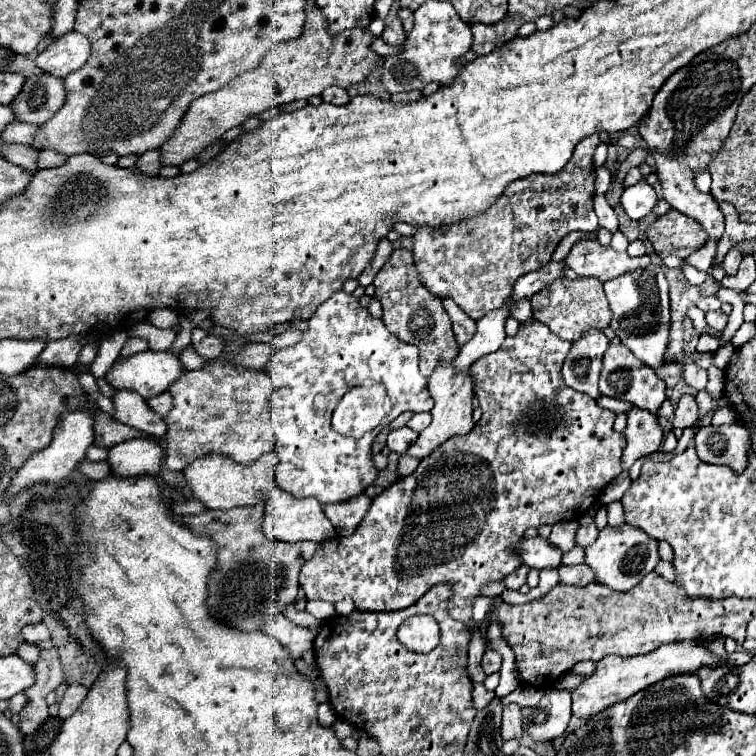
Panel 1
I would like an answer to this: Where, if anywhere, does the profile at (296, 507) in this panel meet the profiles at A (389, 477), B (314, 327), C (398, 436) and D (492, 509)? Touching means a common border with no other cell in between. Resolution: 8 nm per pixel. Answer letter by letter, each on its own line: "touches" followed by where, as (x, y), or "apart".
A: apart
B: touches (299, 497)
C: apart
D: touches (327, 539)

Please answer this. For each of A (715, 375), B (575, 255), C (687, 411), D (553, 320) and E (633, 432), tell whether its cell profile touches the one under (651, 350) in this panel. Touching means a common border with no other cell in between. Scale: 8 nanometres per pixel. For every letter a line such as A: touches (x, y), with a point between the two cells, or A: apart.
A: apart
B: touches (629, 272)
C: apart
D: touches (608, 303)
E: apart

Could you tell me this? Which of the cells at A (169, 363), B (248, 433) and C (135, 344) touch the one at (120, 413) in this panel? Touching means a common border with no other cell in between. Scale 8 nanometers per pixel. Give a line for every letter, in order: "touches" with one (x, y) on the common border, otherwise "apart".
A: touches (132, 391)
B: touches (166, 427)
C: apart

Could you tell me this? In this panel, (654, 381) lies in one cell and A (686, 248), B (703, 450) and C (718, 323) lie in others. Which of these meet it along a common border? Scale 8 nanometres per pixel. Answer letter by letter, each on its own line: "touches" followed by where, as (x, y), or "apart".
A: apart
B: apart
C: apart

